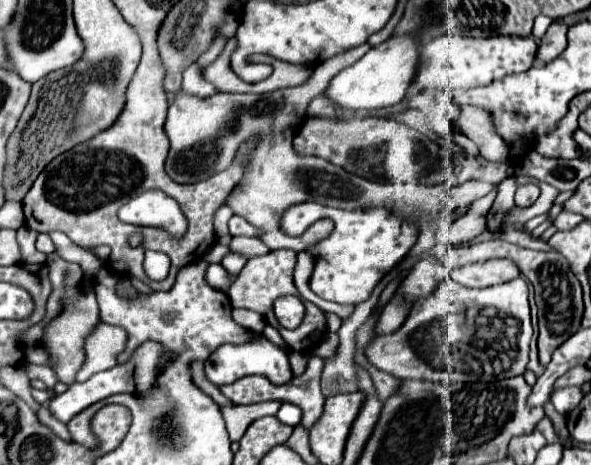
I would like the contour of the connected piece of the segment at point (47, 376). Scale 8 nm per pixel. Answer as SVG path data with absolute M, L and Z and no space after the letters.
M24 364L22 366L24 372L28 374L30 380L42 380L48 389L52 389L52 386L56 384L56 378L54 378L54 372L48 368L48 366L36 366L36 364Z

